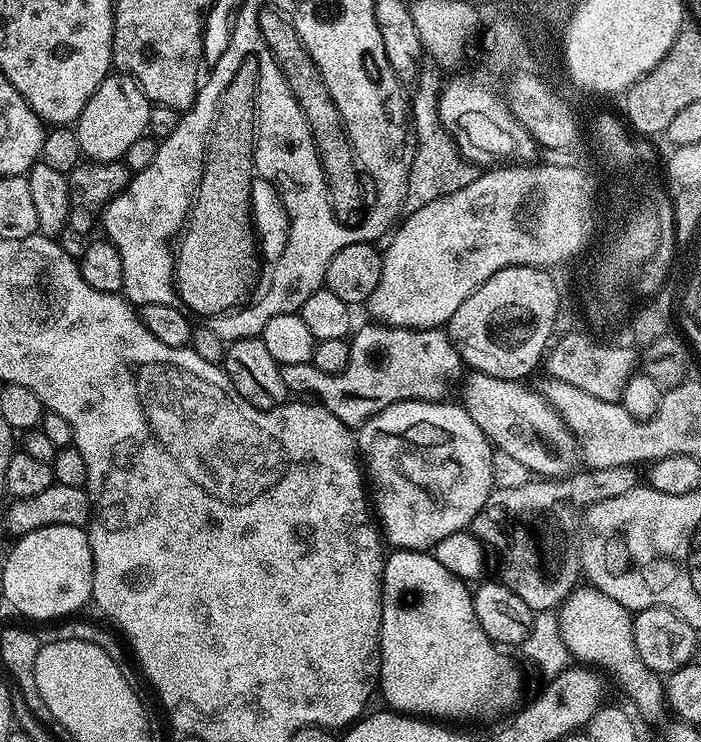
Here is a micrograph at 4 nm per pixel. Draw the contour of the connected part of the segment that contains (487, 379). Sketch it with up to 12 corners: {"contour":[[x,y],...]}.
{"contour":[[469,371],[459,403],[497,453],[540,478],[578,464],[539,391]]}

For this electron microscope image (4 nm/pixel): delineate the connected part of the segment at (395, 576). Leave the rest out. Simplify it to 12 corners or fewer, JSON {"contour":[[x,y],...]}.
{"contour":[[431,551],[380,577],[379,695],[476,720],[520,672]]}

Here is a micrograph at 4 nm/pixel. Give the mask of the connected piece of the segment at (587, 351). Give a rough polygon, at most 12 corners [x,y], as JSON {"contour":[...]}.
{"contour":[[568,332],[547,375],[619,404],[638,372],[635,347]]}

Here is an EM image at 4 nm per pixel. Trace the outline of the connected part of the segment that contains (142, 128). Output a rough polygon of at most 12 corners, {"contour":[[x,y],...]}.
{"contour":[[109,74],[74,121],[89,161],[123,161],[148,132],[138,82]]}

